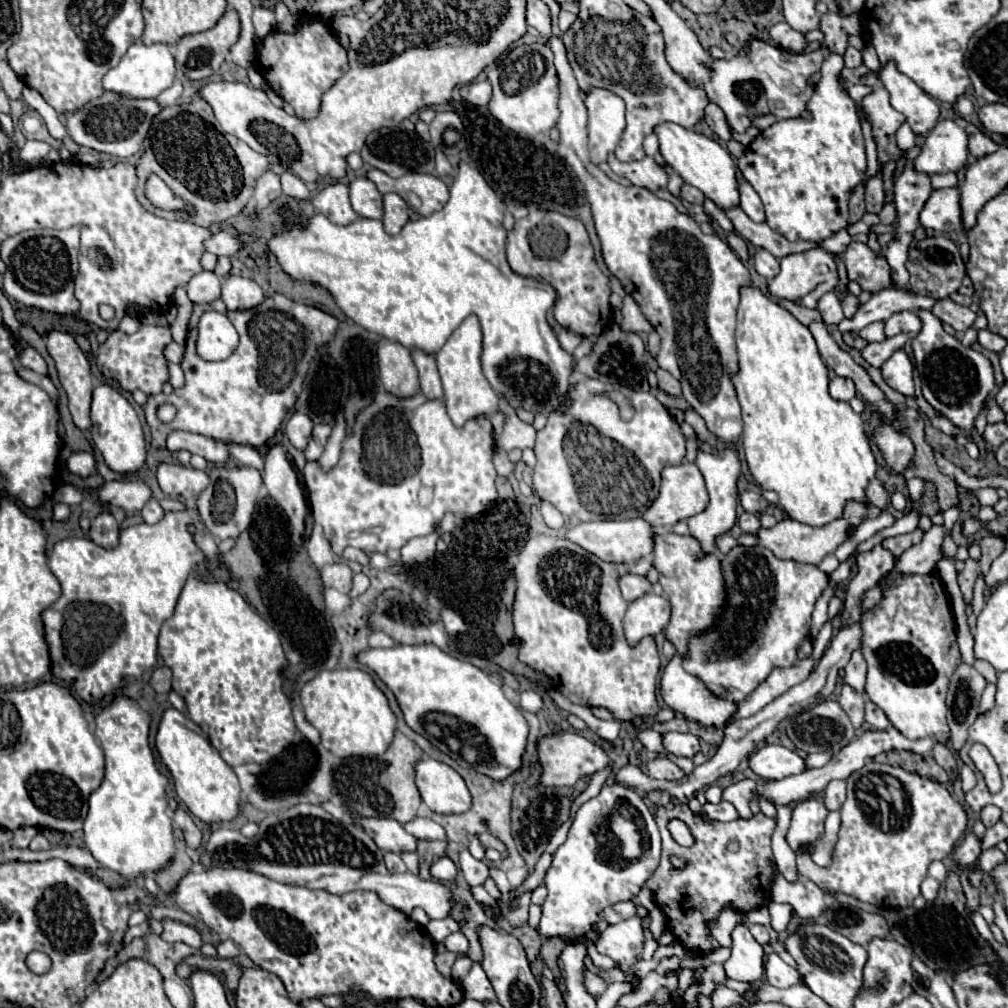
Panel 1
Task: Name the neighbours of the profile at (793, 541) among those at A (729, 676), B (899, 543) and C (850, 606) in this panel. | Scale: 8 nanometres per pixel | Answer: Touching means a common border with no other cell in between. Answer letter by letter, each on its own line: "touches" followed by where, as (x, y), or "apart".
A: touches (784, 558)
B: apart
C: apart

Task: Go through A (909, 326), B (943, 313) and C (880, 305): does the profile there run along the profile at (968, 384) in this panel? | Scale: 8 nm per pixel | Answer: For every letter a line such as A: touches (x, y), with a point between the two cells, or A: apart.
A: touches (920, 322)
B: touches (935, 316)
C: touches (923, 308)

